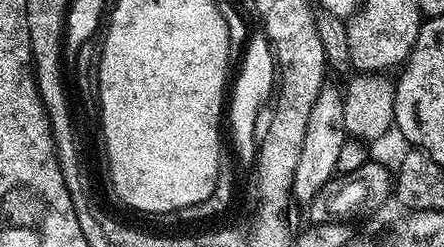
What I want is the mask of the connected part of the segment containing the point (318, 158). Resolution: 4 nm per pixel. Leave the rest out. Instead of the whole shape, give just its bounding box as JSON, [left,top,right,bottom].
[292,83,348,203]

